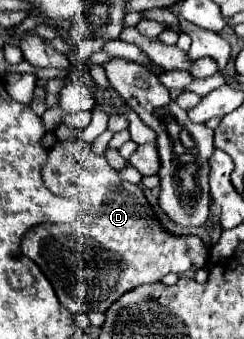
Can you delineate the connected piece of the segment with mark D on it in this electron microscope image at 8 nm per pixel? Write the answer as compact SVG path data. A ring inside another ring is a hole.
M79 140L73 142L57 142L49 150L47 164L43 168L43 180L45 186L63 198L77 198L83 206L83 214L77 216L71 224L41 224L31 228L21 242L23 254L31 258L41 272L47 276L47 280L53 284L55 294L59 302L71 312L107 312L107 308L119 300L127 290L139 286L139 284L151 284L159 282L169 272L187 272L187 270L199 270L207 264L209 252L199 236L175 236L167 232L159 218L155 216L149 200L145 198L145 192L137 184L121 182L117 170L113 170L105 156L97 156L91 152L91 144Z

